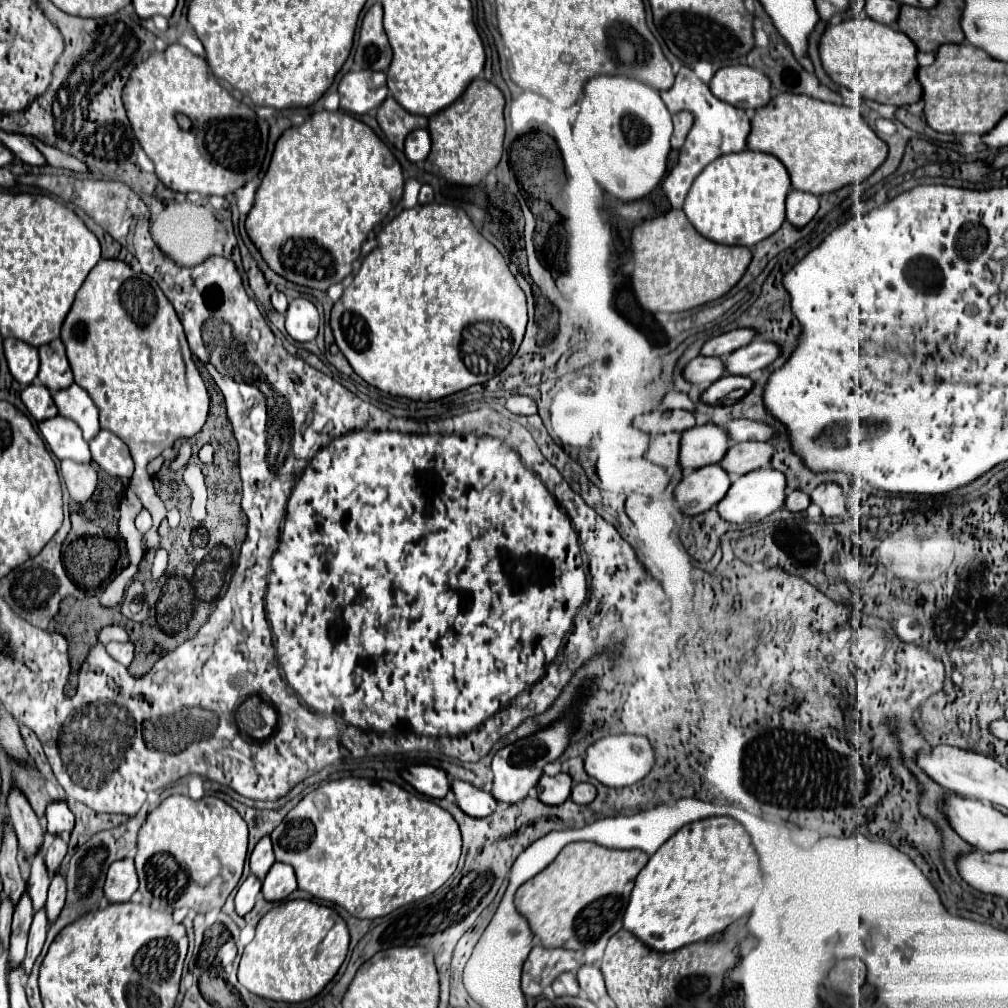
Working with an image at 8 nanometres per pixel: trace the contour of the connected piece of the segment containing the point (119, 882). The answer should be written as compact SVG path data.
M121 859L111 863L105 881L105 895L109 903L123 903L129 901L131 895L137 891L139 879L135 873L133 859Z

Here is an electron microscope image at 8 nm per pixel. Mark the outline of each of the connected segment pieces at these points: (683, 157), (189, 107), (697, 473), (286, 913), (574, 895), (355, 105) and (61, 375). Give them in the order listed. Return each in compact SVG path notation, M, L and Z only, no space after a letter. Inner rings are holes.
M681 67L675 77L675 85L667 91L659 91L659 95L671 113L679 113L679 111L687 109L695 115L695 123L687 135L685 145L681 147L679 161L677 161L675 169L663 181L663 193L667 195L671 207L681 209L693 179L705 169L705 165L709 165L711 161L715 161L721 155L739 153L745 149L745 139L749 135L751 125L749 125L749 117L747 117L745 109L737 109L737 107L733 107L729 103L721 103L717 97L713 97L707 83L703 83L689 67Z
M179 43L169 45L165 51L153 51L131 71L129 81L123 87L123 105L139 145L155 165L155 175L165 187L177 193L195 191L201 195L225 197L243 187L261 171L269 135L267 121L259 119L249 103L233 99L209 73L207 61ZM175 113L185 113L193 127L183 131L175 121Z
M719 465L695 469L691 475L683 477L681 483L675 487L679 511L691 517L711 509L725 497L729 485L729 475Z
M307 899L277 903L257 925L255 939L245 947L239 963L239 983L251 993L287 1003L301 1003L335 977L349 949L349 929L331 907Z
M571 843L563 847L563 851L555 857L551 865L547 865L539 875L535 875L517 889L515 907L529 921L533 935L543 947L565 947L565 943L571 939L571 949L587 951L589 963L593 963L601 959L607 941L623 927L623 915L629 903L633 881L639 875L639 871L647 865L647 861L649 855L641 849L615 851L599 847L595 843Z
M349 71L339 81L341 109L353 115L363 115L371 109L377 109L387 97L385 73L379 71Z
M55 339L47 345L39 347L41 367L39 367L39 383L43 383L51 393L65 389L73 383L73 373L65 355L65 347L61 339Z

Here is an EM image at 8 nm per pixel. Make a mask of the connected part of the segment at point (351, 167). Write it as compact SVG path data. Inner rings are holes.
M319 111L319 113L313 113L303 125L299 127L289 127L287 131L283 131L283 135L277 139L275 143L275 151L273 151L273 157L271 157L271 163L269 163L269 169L255 193L255 203L245 219L245 231L249 235L249 239L253 241L253 245L259 249L261 257L265 259L265 263L281 277L285 277L287 281L291 283L297 283L297 285L303 285L303 287L311 287L311 289L319 289L319 291L327 291L329 285L333 283L339 283L343 281L349 273L351 273L351 265L353 261L359 257L361 253L361 245L363 241L367 239L367 233L393 209L393 205L397 205L397 201L403 197L403 171L401 171L401 165L397 163L397 159L393 157L393 153L389 151L389 147L381 141L381 139L375 134L375 132L355 117L351 117L343 111Z

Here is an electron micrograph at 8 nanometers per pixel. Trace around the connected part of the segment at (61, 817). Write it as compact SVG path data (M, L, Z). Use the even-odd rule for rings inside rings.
M59 799L47 805L47 831L51 835L61 835L65 831L71 831L73 825L75 825L75 817L67 807L67 801Z

